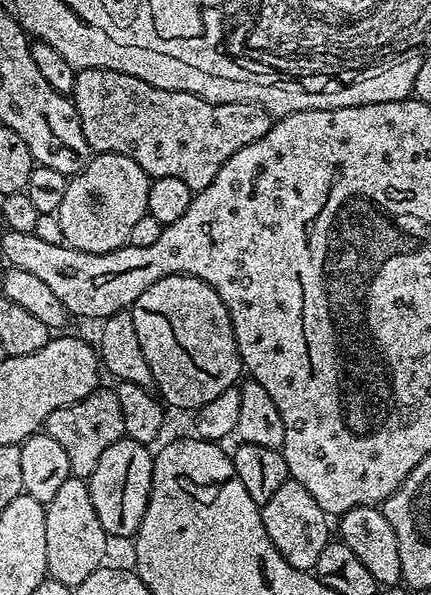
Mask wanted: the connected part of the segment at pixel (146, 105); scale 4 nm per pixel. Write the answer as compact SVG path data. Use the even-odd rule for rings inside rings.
M97 67L77 70L70 98L82 125L82 137L86 137L93 152L130 157L152 179L178 177L178 181L186 181L194 193L206 189L206 185L218 177L218 169L222 169L238 149L246 149L246 145L261 139L274 122L266 109L253 103L211 103L190 91L158 89L133 75Z

